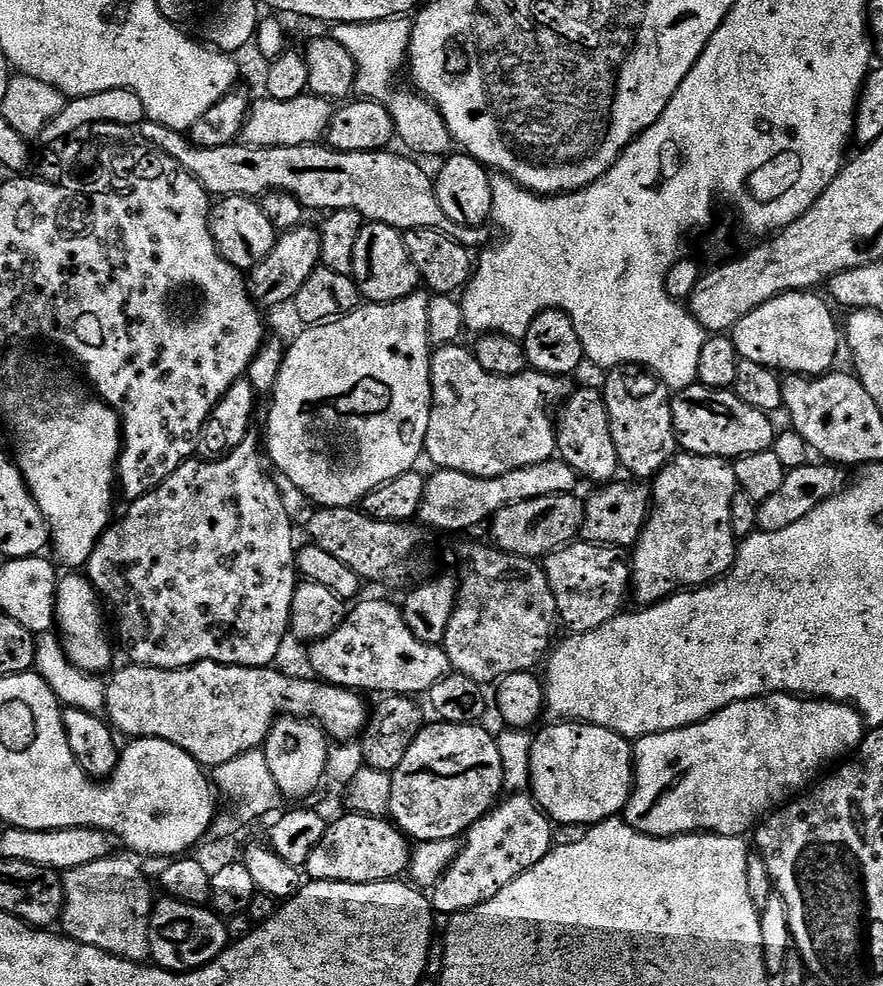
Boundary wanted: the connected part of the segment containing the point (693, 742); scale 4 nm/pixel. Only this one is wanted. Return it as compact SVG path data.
M786 692L739 700L697 724L652 733L635 741L632 796L622 818L643 836L671 838L715 834L743 837L744 832L751 833L773 810L799 797L825 771L823 768L827 764L835 765L855 753L865 735L864 719L850 704L801 698Z

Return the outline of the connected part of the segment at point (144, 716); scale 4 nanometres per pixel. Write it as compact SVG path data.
M204 660L200 664L194 664L190 668L146 668L143 666L127 666L121 672L116 672L106 684L104 694L104 706L106 709L107 719L110 721L113 729L117 733L125 732L128 738L143 738L145 740L165 740L174 746L178 746L182 750L186 750L186 754L190 754L205 769L220 768L231 765L232 760L240 755L246 755L248 751L259 749L264 741L268 739L270 730L276 724L277 720L288 718L311 718L315 723L319 724L324 730L325 736L333 741L355 741L357 737L364 731L364 725L368 723L370 715L369 705L364 705L365 697L361 693L353 692L350 688L339 688L333 684L325 684L319 679L312 680L295 680L292 676L283 676L280 672L275 672L275 667L267 668L243 668L242 666L234 666L233 664L215 664L209 660Z

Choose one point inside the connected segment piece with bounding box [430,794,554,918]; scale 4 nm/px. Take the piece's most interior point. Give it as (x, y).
(512, 838)

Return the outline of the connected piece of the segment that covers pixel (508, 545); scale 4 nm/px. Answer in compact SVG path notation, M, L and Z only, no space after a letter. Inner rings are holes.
M572 492L530 498L526 502L514 502L492 516L491 543L501 552L509 552L527 560L539 561L550 553L573 543L580 535L583 521L584 500L576 497L576 494Z

